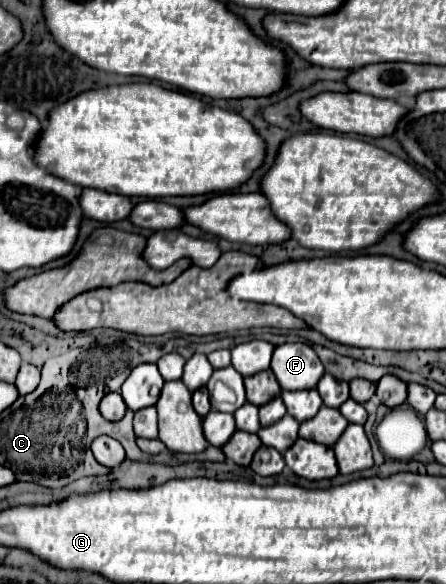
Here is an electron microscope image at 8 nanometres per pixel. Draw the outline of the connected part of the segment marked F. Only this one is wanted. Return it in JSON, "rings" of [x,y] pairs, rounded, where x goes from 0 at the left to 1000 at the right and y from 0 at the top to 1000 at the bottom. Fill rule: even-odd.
{"rings":[[[635,587],[617,594],[608,632],[630,656],[630,666],[693,666],[706,663],[729,639],[711,604],[688,587]]]}

